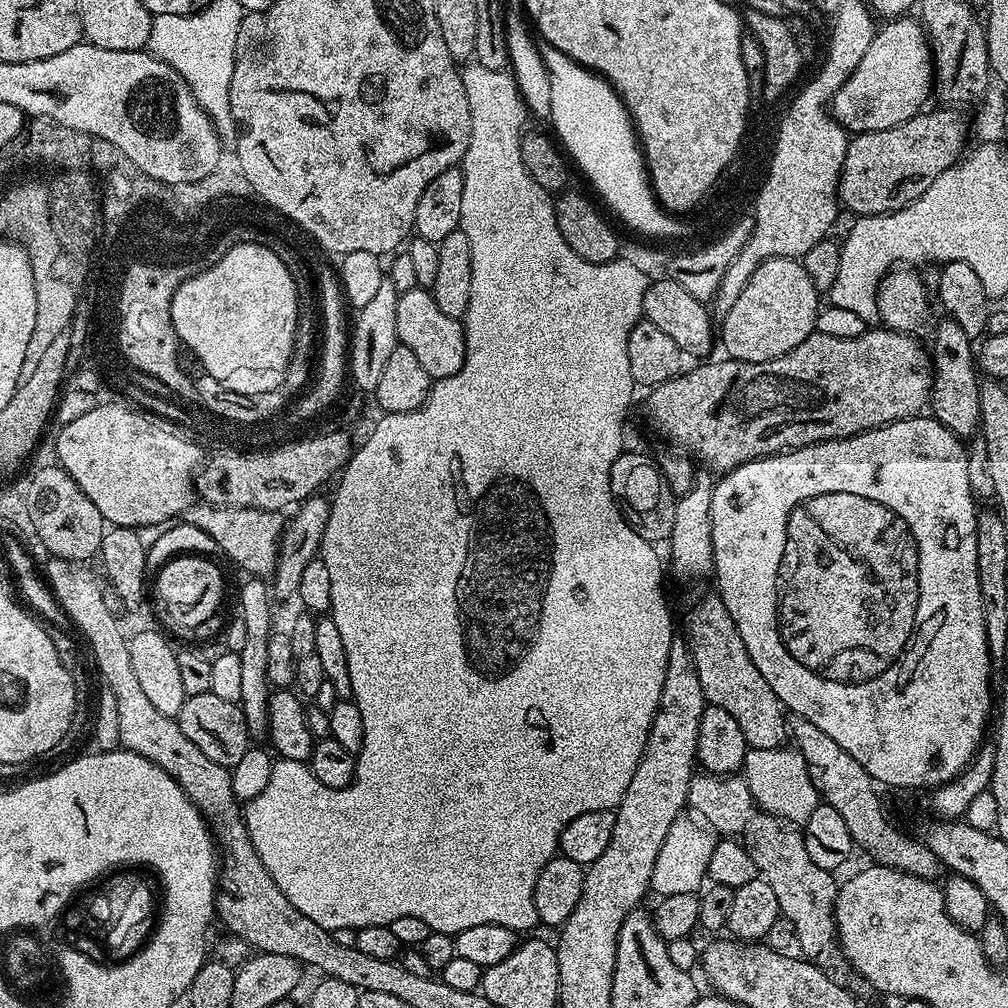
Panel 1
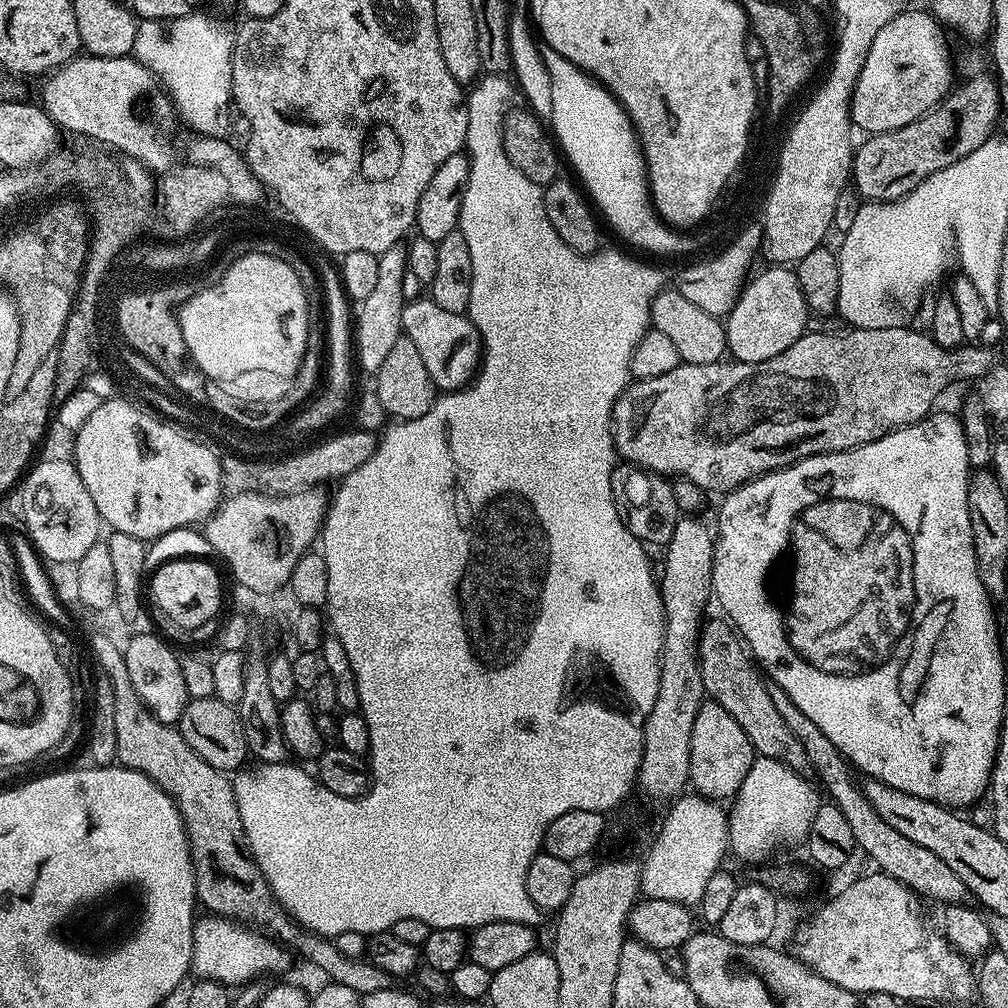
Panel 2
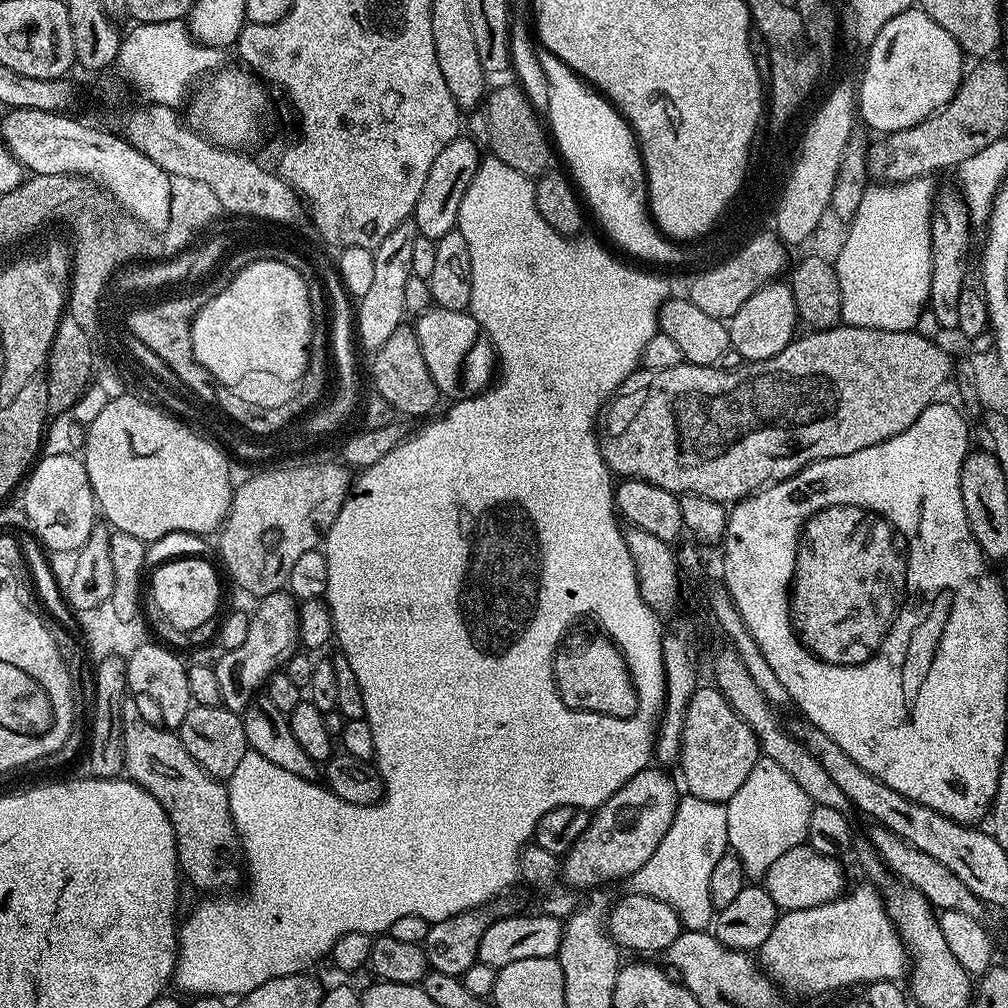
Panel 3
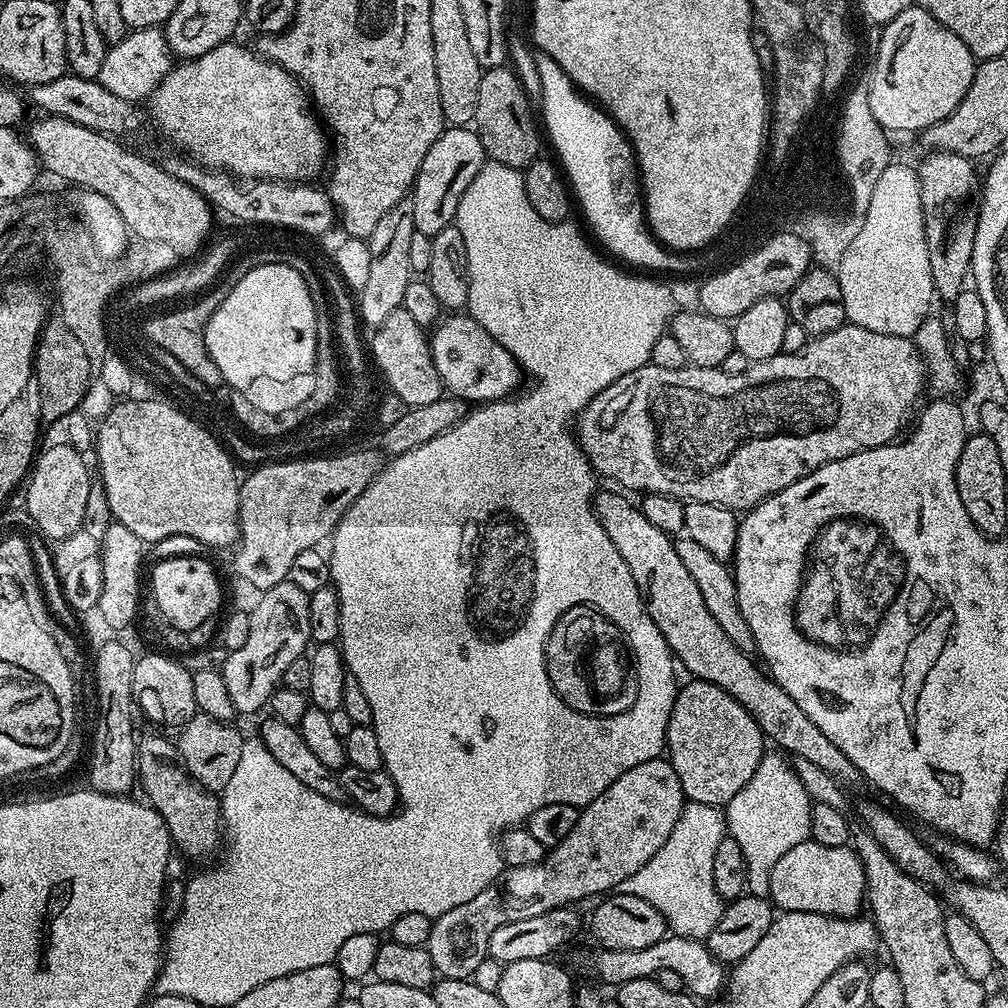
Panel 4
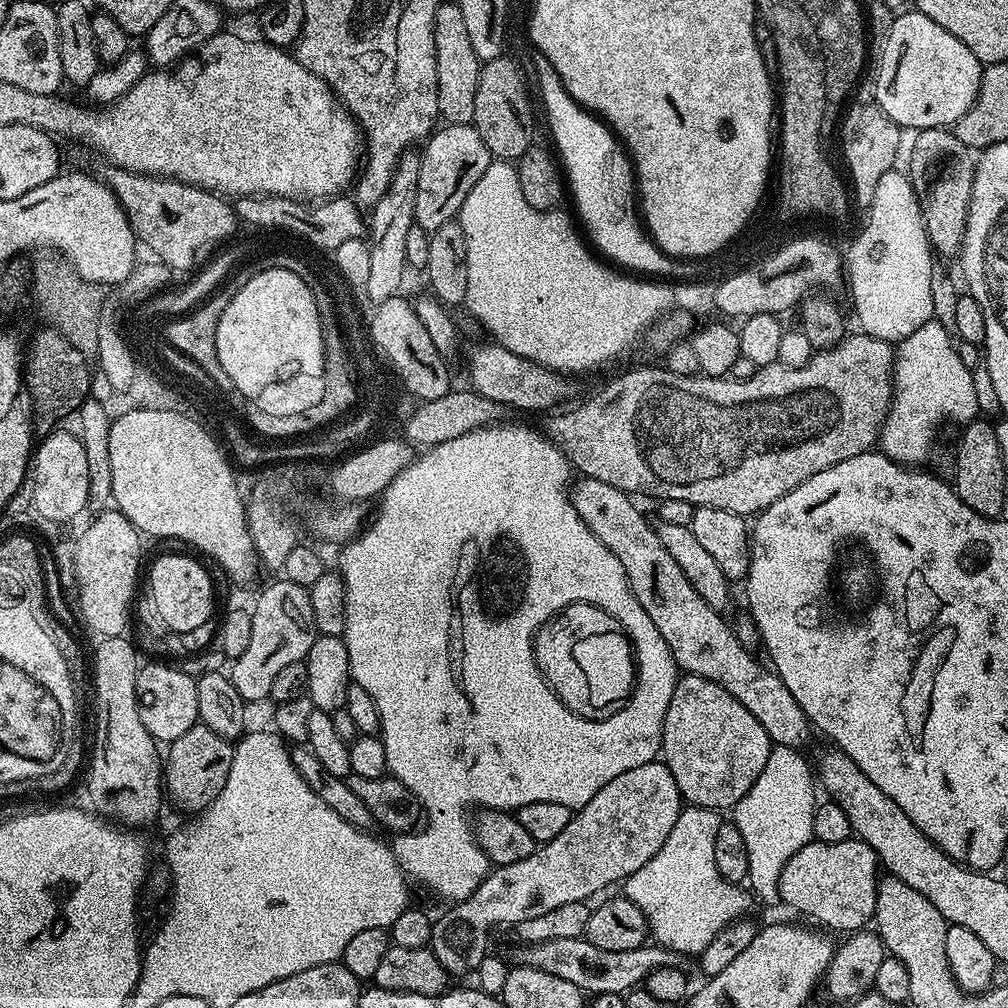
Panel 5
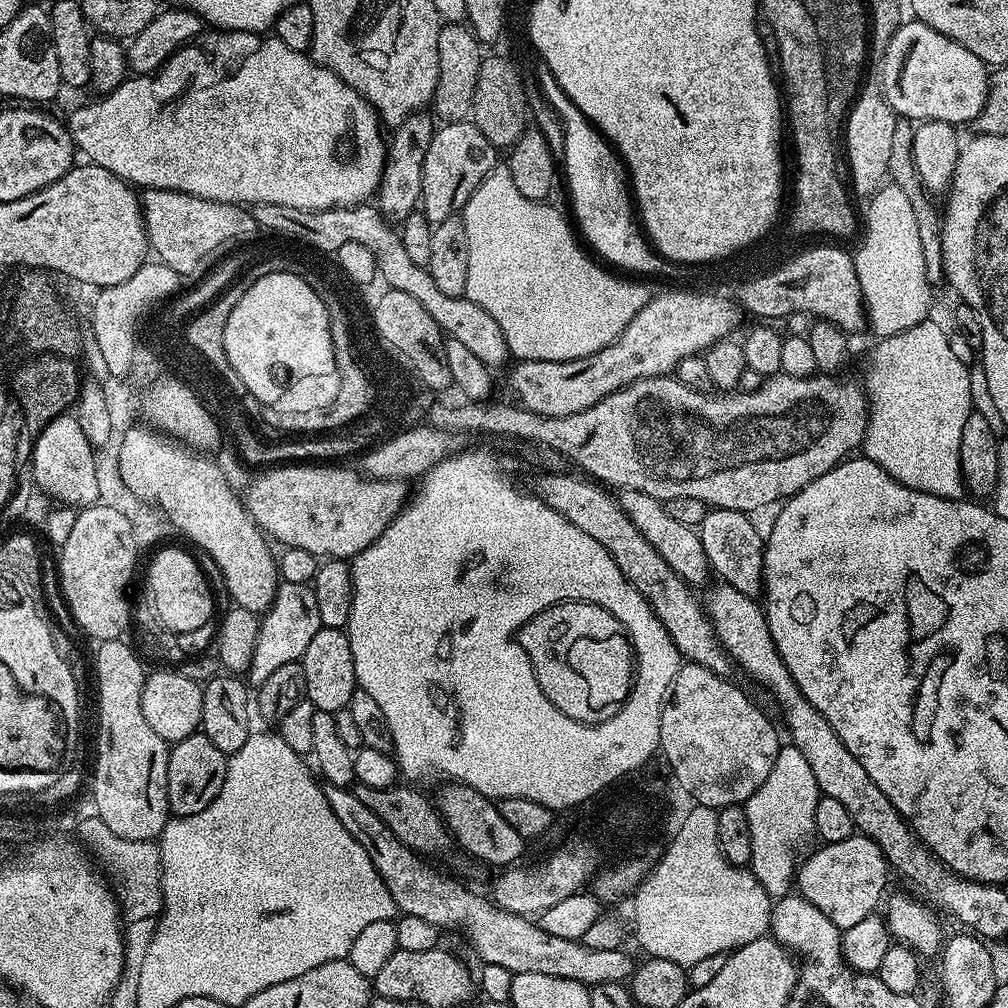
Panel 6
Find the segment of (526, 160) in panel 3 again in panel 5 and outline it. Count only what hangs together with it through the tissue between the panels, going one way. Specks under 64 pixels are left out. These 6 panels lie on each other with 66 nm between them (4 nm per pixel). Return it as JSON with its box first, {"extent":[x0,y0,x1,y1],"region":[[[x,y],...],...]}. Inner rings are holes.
{"extent":[472,55,533,162],"region":[[[507,55],[483,61],[478,78],[478,94],[474,94],[472,127],[482,134],[486,150],[500,162],[516,162],[533,147],[532,100],[528,97],[525,73],[521,65],[508,60]]]}

